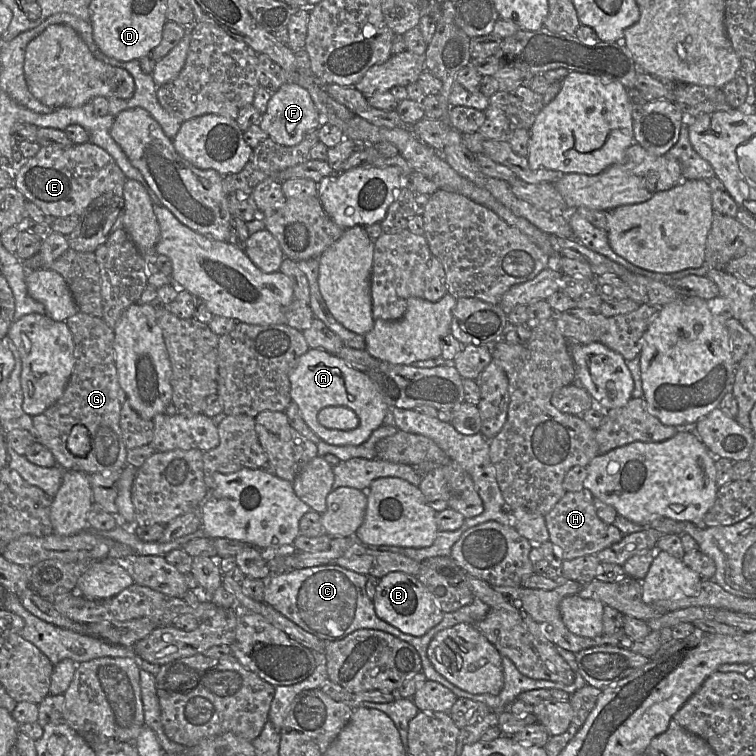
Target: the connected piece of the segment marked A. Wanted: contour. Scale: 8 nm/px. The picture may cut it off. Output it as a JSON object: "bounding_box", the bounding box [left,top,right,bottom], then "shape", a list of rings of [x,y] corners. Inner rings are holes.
{"bounding_box":[289,348,388,445],"shape":[[[310,348],[300,357],[297,366],[289,375],[289,380],[292,401],[298,405],[302,418],[311,430],[328,444],[361,445],[383,424],[388,404],[376,385],[367,373],[349,366],[336,354]],[[331,406],[344,406],[353,410],[360,421],[358,427],[352,430],[337,430],[321,425],[318,421],[319,412]]]}

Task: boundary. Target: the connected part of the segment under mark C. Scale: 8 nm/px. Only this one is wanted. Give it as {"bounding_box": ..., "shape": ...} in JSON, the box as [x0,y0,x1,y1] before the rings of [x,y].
{"bounding_box":[263,564,585,711],"shape":[[[326,564],[301,569],[295,569],[282,574],[270,575],[266,581],[263,602],[269,604],[286,618],[300,626],[307,632],[317,636],[325,642],[340,640],[358,629],[375,629],[390,633],[391,635],[411,644],[419,653],[422,662],[422,672],[426,678],[438,682],[451,690],[458,698],[466,698],[486,704],[492,711],[502,711],[509,709],[509,706],[523,692],[534,689],[559,689],[568,694],[574,693],[584,685],[585,680],[579,673],[576,654],[556,646],[559,655],[568,663],[574,671],[575,680],[572,684],[566,685],[561,682],[552,682],[547,680],[535,680],[524,676],[513,662],[505,656],[502,656],[502,666],[504,672],[504,685],[501,692],[497,695],[491,694],[471,694],[450,683],[440,675],[427,657],[427,649],[432,638],[441,630],[449,628],[448,626],[460,623],[473,624],[483,620],[488,614],[490,607],[478,598],[467,606],[460,608],[455,612],[445,613],[442,621],[430,629],[425,635],[415,637],[403,633],[398,628],[379,618],[375,612],[372,600],[366,592],[366,582],[368,576],[346,569],[337,564]]]}

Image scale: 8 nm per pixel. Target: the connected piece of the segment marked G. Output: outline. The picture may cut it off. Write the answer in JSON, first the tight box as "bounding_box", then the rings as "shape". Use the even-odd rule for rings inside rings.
{"bounding_box":[32,311,127,474],"shape":[[[81,311],[67,318],[65,322],[73,337],[75,365],[62,397],[44,412],[32,417],[38,432],[38,441],[52,452],[57,462],[56,466],[65,470],[77,470],[87,474],[122,470],[127,464],[127,448],[120,428],[120,412],[127,396],[118,380],[114,330],[102,317],[92,316]],[[75,425],[84,425],[89,431],[91,450],[85,456],[76,456],[67,448],[69,434]]]}

